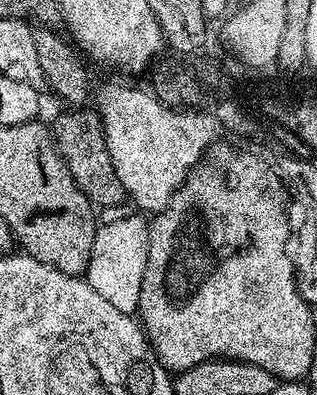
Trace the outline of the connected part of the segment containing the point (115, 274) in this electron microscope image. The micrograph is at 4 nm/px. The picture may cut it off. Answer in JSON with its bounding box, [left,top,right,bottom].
[86,215,148,314]

